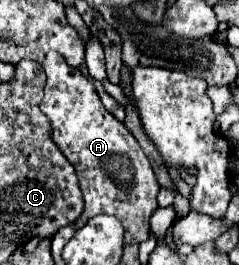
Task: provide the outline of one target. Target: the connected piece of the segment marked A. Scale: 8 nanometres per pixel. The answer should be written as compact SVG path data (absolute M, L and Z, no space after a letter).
M47 52L43 70L47 74L47 84L41 110L51 120L51 136L55 144L79 176L85 200L83 214L77 222L83 226L91 216L117 216L125 228L125 242L141 244L149 238L149 218L159 208L159 184L147 156L133 134L127 132L125 124L105 110L93 82L89 82L77 68L71 68L59 52Z

